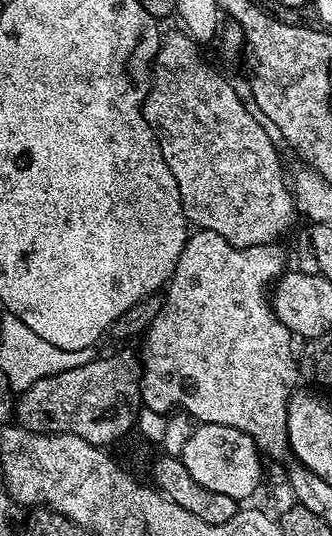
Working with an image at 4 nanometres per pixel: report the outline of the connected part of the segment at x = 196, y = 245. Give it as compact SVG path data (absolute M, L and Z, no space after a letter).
M198 230L186 239L174 275L164 290L162 307L141 339L142 406L165 415L179 406L199 423L230 425L254 438L267 458L290 454L286 409L294 382L292 335L274 315L268 291L283 273L281 245L233 246L211 230Z

